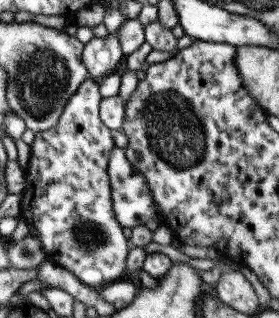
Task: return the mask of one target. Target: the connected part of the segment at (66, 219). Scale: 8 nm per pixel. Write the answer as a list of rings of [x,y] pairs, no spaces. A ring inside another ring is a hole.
[[[85,78],[85,81],[77,87],[77,91],[67,100],[64,110],[61,111],[55,126],[41,130],[34,133],[33,141],[30,144],[30,157],[28,158],[26,168],[23,170],[24,173],[24,189],[20,193],[20,211],[19,216],[27,224],[29,234],[35,235],[40,242],[41,248],[44,252],[45,258],[48,262],[53,262],[56,265],[66,268],[83,284],[86,284],[89,288],[100,290],[106,284],[111,282],[117,282],[122,276],[122,270],[124,269],[124,262],[126,254],[128,253],[127,246],[129,241],[123,236],[122,227],[117,223],[114,217],[111,200],[111,187],[109,184],[107,174],[107,161],[110,155],[110,150],[114,147],[113,139],[107,128],[98,117],[98,104],[101,100],[99,95],[97,80],[91,80],[91,78]]]

